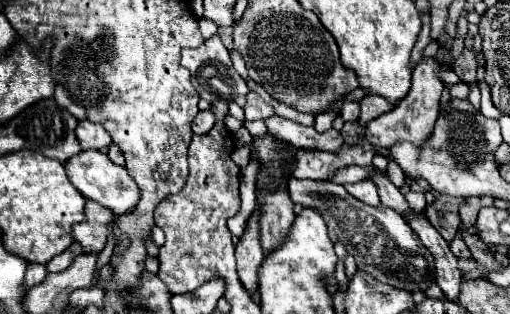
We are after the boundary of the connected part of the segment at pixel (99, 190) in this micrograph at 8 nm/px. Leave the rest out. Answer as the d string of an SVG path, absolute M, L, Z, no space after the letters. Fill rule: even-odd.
M80 151L72 159L68 159L64 163L64 167L66 167L70 183L86 199L92 199L92 201L96 201L104 207L110 207L116 215L128 213L136 207L136 203L138 203L138 185L134 183L134 179L128 175L128 171L124 167L114 165L104 153L100 153L100 151Z

